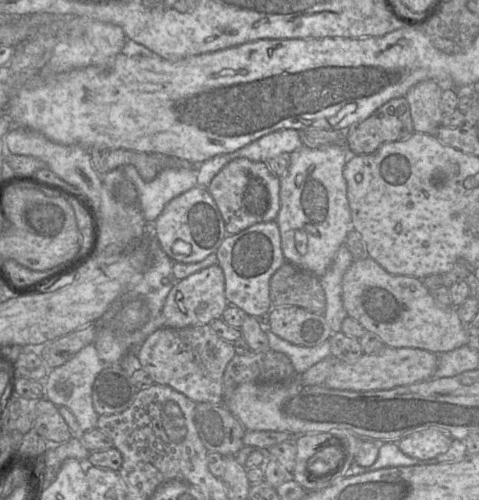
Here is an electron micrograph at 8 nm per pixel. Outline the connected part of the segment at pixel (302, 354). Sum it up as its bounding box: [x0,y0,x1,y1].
[262,325,331,376]

